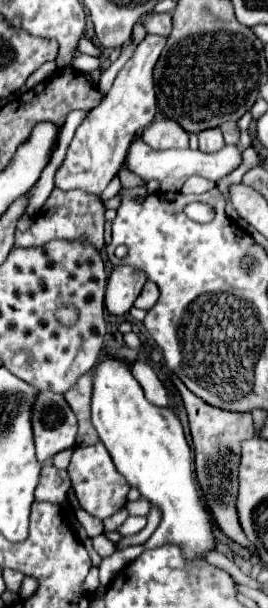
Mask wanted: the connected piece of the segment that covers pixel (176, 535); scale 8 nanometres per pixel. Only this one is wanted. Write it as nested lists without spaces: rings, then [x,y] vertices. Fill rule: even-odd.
[[[119,358],[103,360],[97,366],[91,410],[99,438],[109,450],[117,470],[129,486],[137,488],[139,494],[161,512],[157,530],[145,544],[141,544],[141,548],[147,550],[173,544],[181,548],[185,562],[205,560],[207,554],[215,550],[213,518],[199,496],[199,486],[193,476],[191,448],[173,410],[147,402],[129,366]]]

